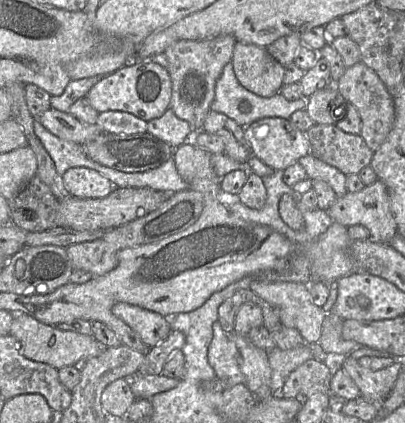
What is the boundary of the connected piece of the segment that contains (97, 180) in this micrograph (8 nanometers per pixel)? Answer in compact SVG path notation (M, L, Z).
M87 167L70 168L62 178L70 195L81 199L104 198L114 189L108 178Z

